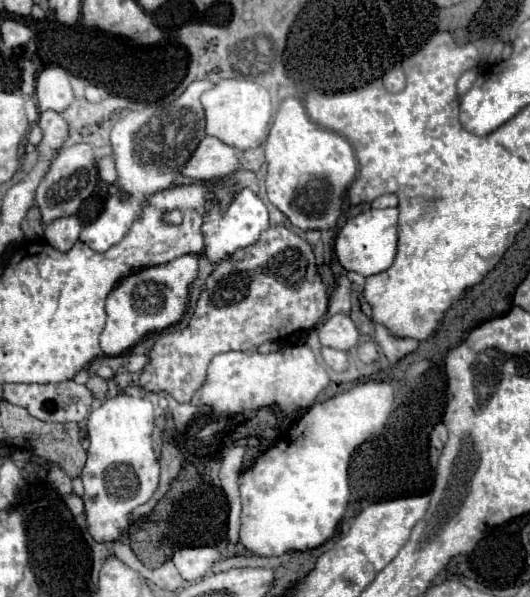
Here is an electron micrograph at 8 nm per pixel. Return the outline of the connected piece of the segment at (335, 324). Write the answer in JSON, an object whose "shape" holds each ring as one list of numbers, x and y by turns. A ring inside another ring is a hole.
{"shape":[[336,314,332,318,328,318,320,328,320,344,326,348,334,348,334,350,350,350,358,344,358,330,354,326,354,322,350,320,350,316,346,314]]}

